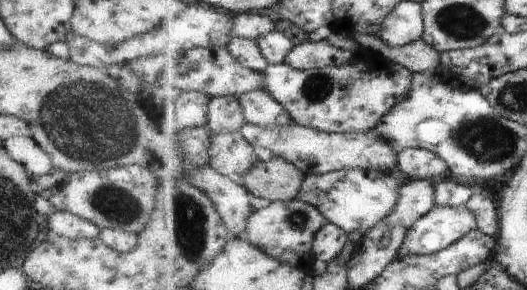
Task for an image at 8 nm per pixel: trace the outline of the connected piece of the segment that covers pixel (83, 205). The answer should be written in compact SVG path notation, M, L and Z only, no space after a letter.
M142 166L75 173L52 169L48 174L32 178L37 196L50 201L56 211L78 215L99 229L120 229L135 235L142 230L154 208L156 184L156 176Z

